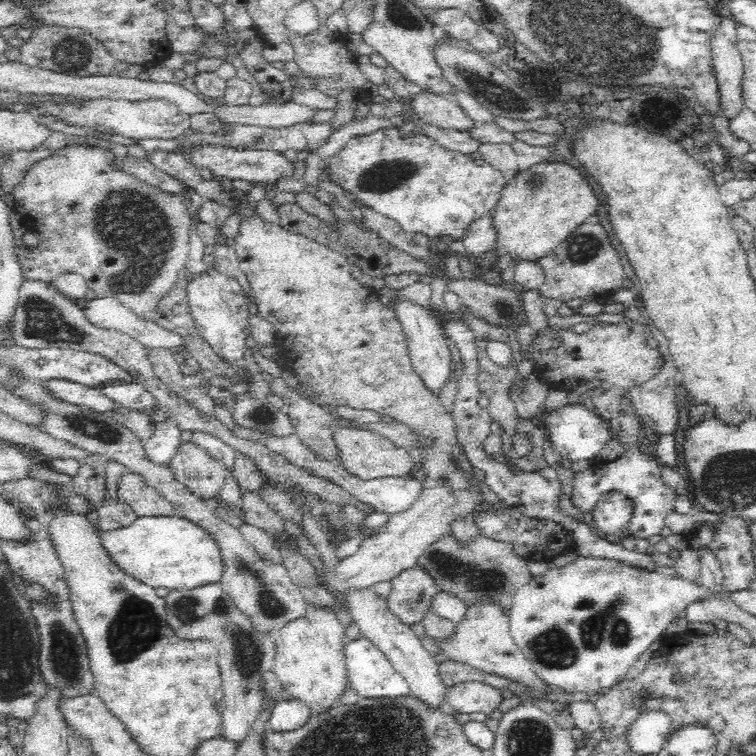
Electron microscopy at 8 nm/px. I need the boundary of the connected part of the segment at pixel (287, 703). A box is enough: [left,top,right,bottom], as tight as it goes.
[268,699,311,733]

